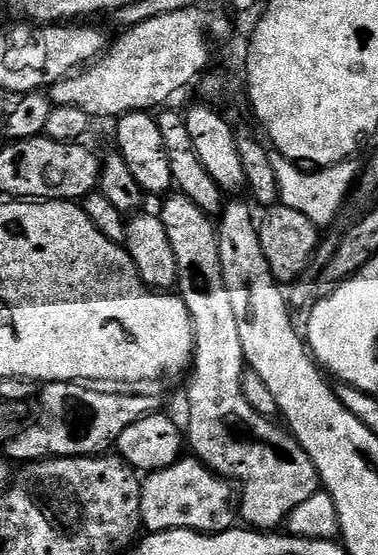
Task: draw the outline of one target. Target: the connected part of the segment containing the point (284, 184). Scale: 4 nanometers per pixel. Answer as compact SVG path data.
M277 153L271 154L270 160L272 169L276 169L276 185L281 206L296 209L296 213L304 213L304 217L308 217L308 221L312 221L320 229L326 229L329 223L337 221L350 191L352 195L355 190L360 174L359 164L354 164L354 161L307 169L295 160L287 159L286 156Z

